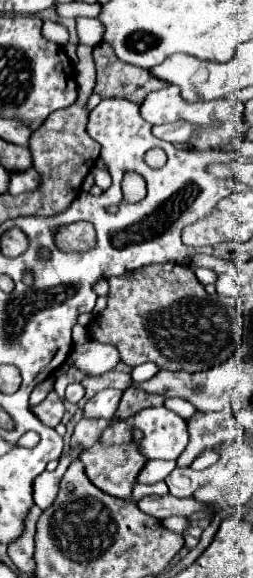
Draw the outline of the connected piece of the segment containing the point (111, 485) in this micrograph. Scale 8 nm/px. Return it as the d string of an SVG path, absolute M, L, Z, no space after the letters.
M95 444L79 456L85 474L93 486L115 498L131 498L131 488L143 464L147 462L133 444L107 446Z

